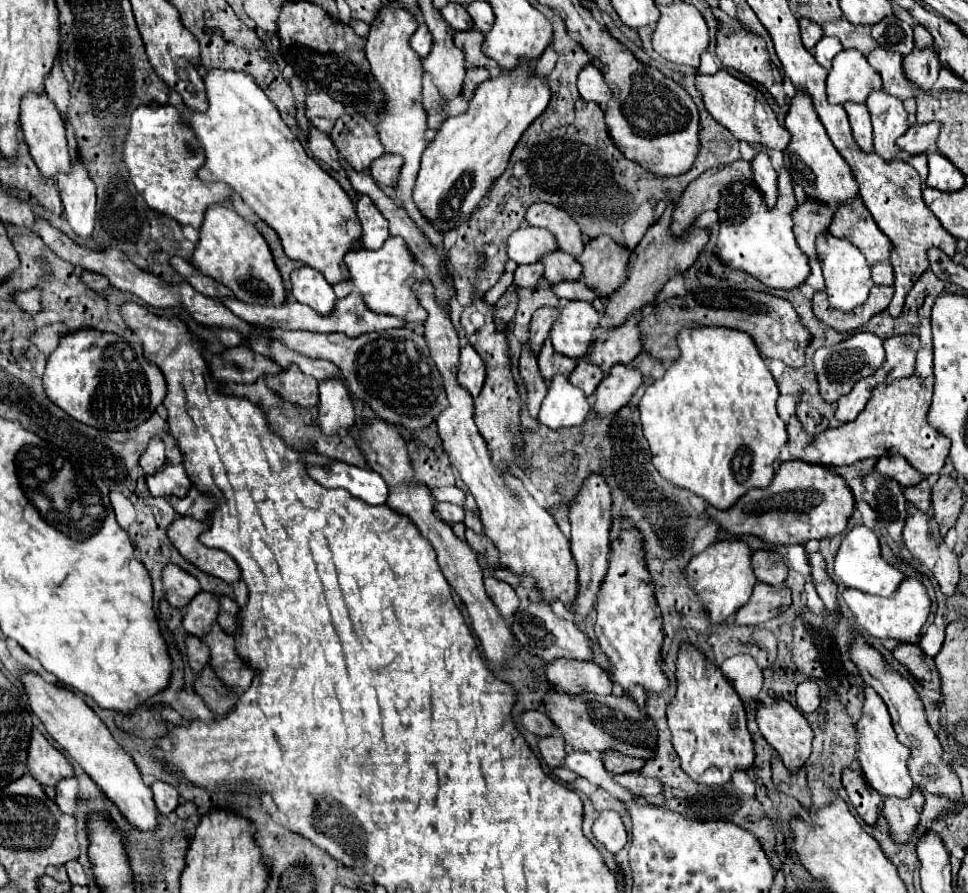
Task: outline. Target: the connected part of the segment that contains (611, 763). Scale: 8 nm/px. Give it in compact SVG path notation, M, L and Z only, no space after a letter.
M607 751L601 755L605 767L609 773L629 773L629 771L639 771L645 761L643 759L635 759L635 757L629 757L629 755L623 755L619 751Z

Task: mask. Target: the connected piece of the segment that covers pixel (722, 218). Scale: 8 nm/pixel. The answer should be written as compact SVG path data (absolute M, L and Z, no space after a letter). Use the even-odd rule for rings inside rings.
M755 147L757 155L751 161L755 171L755 187L753 183L735 183L729 193L723 193L723 203L719 203L719 239L717 239L717 255L723 263L733 269L745 271L751 277L763 281L773 289L795 289L809 277L809 259L799 251L799 245L793 235L793 219L791 211L797 207L793 193L793 179L789 171L779 175L777 189L777 173L771 167L769 155L765 147ZM759 191L763 195L759 195ZM765 199L765 203L763 203ZM775 207L775 209L769 209Z

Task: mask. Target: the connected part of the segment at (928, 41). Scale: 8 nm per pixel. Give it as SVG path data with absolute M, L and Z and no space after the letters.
M915 25L915 47L917 49L931 49L931 51L935 51L933 35L923 25Z

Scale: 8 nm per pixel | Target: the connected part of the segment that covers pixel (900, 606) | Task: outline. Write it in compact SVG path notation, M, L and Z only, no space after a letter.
M907 579L901 583L899 593L895 597L875 597L857 589L847 589L843 593L843 599L851 613L857 617L857 625L867 631L873 637L879 639L899 639L903 643L919 643L921 627L925 625L929 611L931 611L931 599L927 595L925 585L919 579Z

